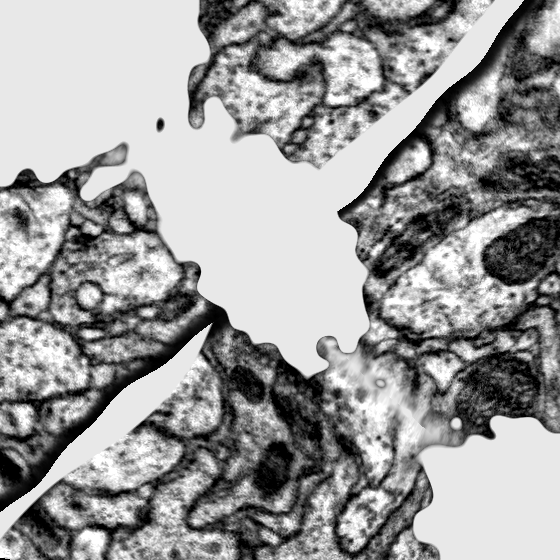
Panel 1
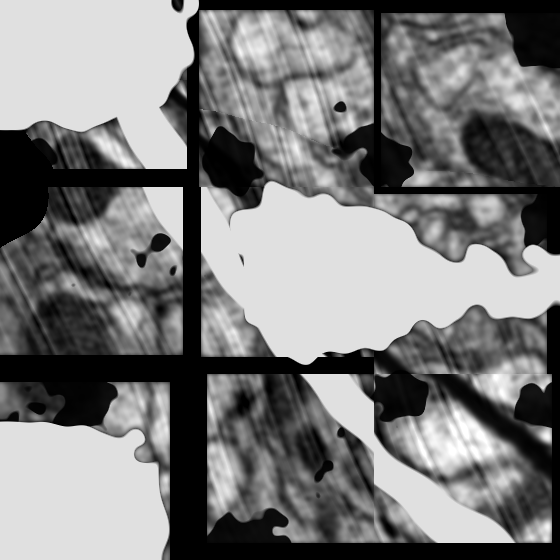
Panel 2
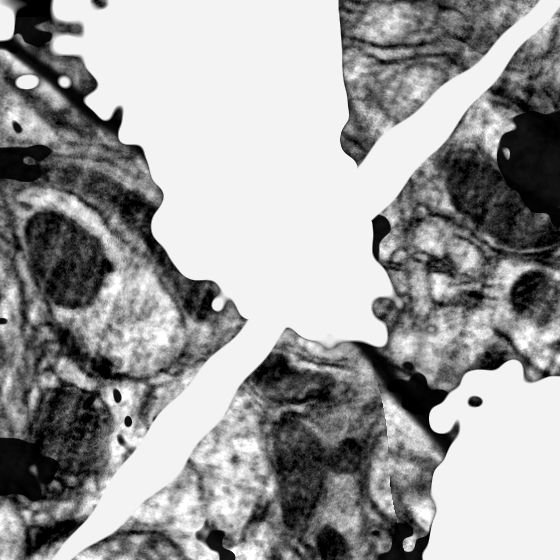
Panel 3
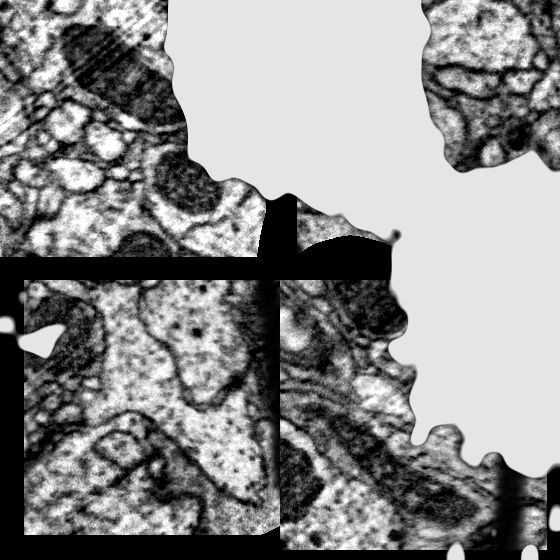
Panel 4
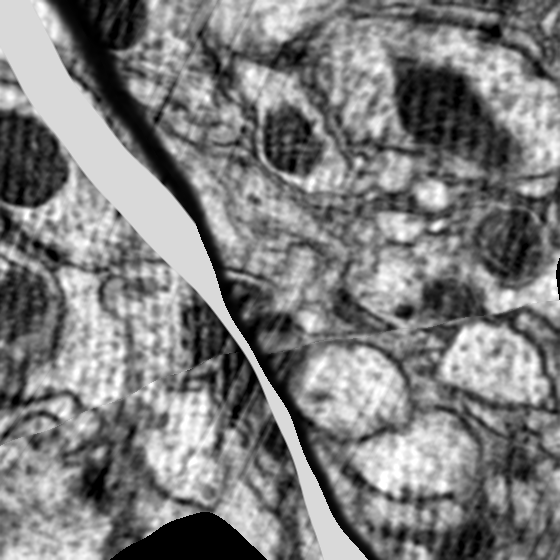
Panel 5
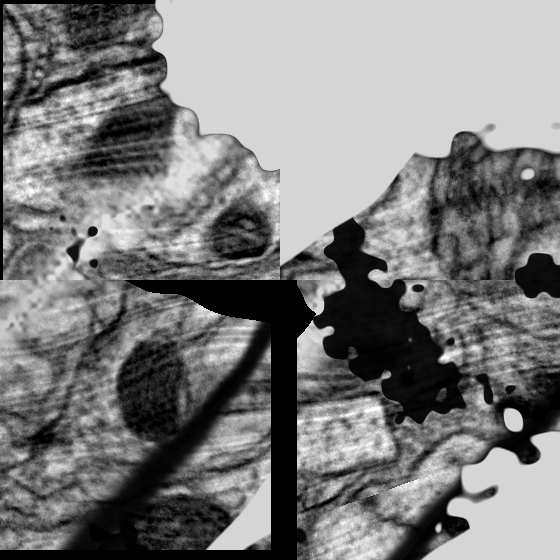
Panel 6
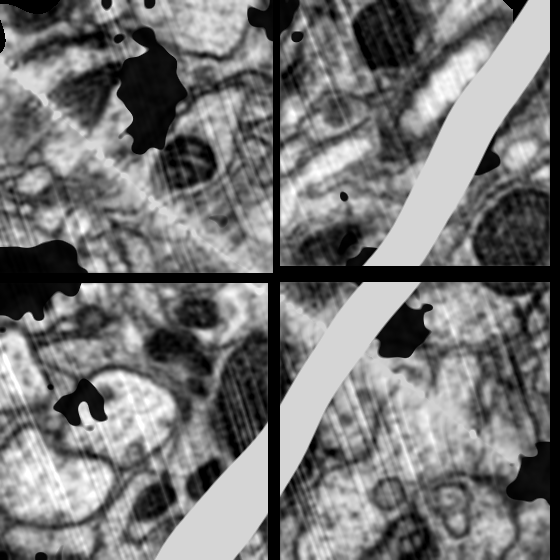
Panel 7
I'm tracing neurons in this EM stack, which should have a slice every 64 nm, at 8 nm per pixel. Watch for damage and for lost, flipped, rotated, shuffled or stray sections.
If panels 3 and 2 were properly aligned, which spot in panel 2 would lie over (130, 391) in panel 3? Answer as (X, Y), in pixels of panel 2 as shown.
(139, 303)

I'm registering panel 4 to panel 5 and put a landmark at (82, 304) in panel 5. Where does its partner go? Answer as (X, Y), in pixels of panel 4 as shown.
(121, 322)

